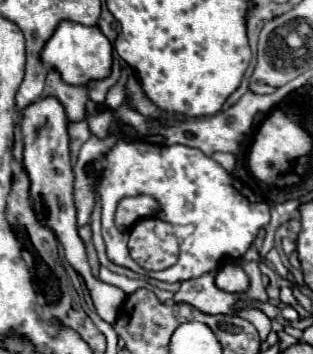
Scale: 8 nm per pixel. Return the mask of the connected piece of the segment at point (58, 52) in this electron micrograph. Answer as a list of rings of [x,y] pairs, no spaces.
[[[70,20],[60,22],[52,38],[42,50],[42,62],[50,64],[62,74],[62,80],[70,86],[86,86],[92,80],[104,80],[112,74],[113,44],[102,34],[98,26],[82,26]]]

